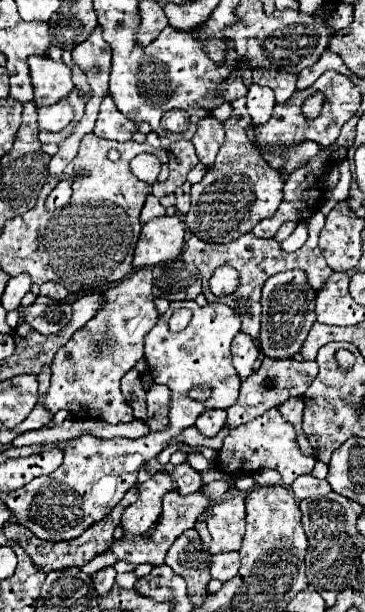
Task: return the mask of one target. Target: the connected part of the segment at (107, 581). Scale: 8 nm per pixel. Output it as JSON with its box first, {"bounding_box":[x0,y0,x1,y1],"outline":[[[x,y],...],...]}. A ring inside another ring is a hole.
{"bounding_box":[92,566,116,596],"outline":[[[112,566],[108,568],[102,568],[98,570],[94,576],[92,576],[92,582],[94,582],[94,588],[96,592],[102,596],[106,592],[110,592],[110,588],[114,586],[114,576],[116,576],[116,570]]]}

